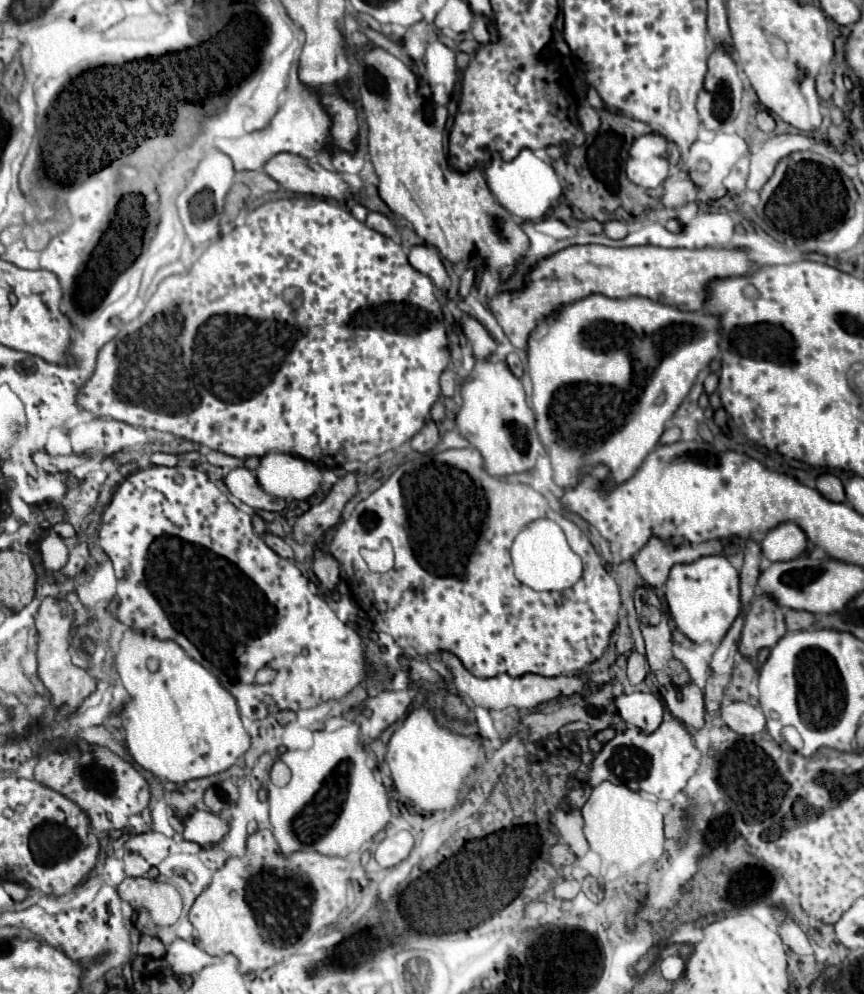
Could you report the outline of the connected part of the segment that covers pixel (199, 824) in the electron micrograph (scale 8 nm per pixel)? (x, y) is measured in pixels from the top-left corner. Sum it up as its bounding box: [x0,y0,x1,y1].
[182,810,228,846]

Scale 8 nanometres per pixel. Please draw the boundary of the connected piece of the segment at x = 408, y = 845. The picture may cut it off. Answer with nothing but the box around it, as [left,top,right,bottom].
[374,830,414,868]

